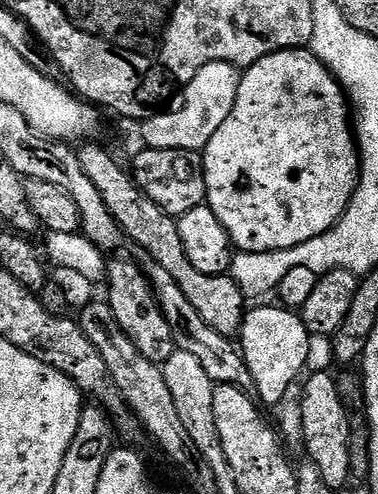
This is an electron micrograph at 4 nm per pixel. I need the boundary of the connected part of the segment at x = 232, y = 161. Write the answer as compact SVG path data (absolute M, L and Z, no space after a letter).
M306 48L283 49L280 53L269 55L253 63L248 69L242 70L233 111L229 111L229 119L225 119L221 127L217 127L213 139L209 139L206 149L202 150L202 155L205 167L205 187L207 188L205 204L211 208L213 215L217 215L217 219L221 219L221 227L225 227L232 246L240 253L281 251L289 247L297 247L301 243L309 243L309 239L317 239L317 235L325 235L325 231L335 226L343 212L349 207L359 182L359 147L347 94L339 86L339 81L331 74L330 69L326 69L316 59L314 53Z

